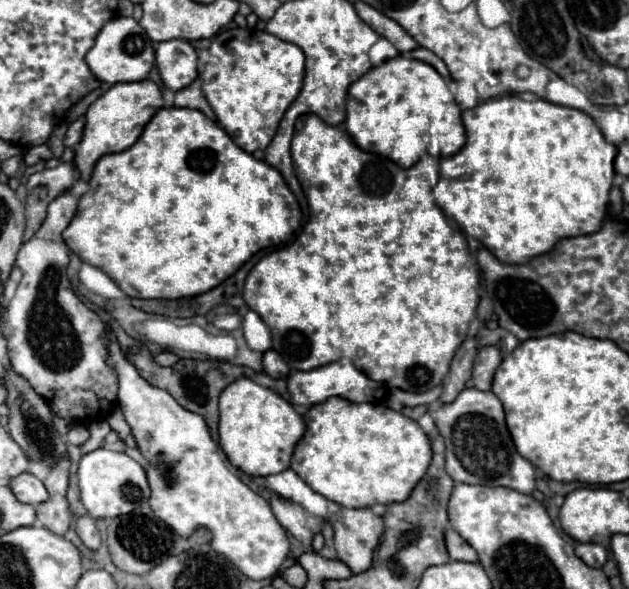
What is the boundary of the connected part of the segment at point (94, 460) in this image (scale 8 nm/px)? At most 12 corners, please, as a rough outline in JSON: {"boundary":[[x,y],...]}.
{"boundary":[[98,448],[78,464],[92,518],[132,512],[148,494],[144,468]]}

